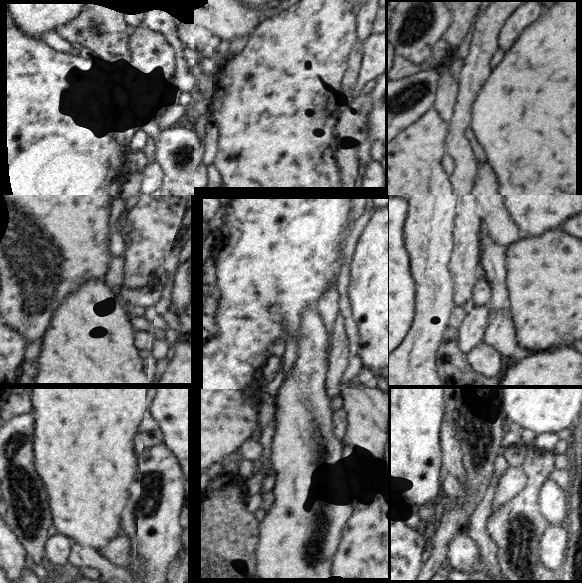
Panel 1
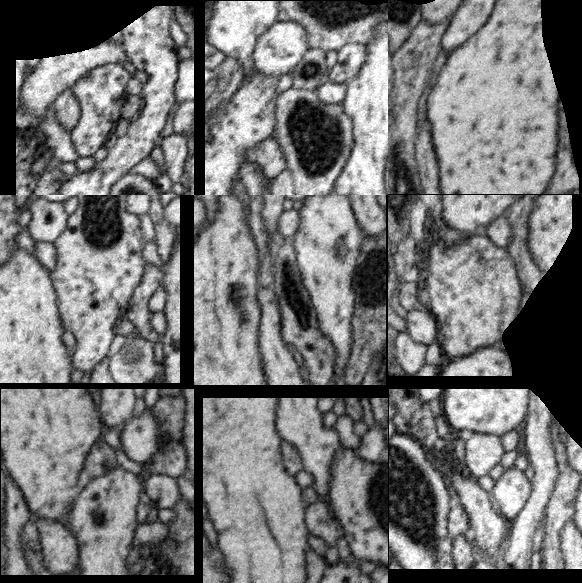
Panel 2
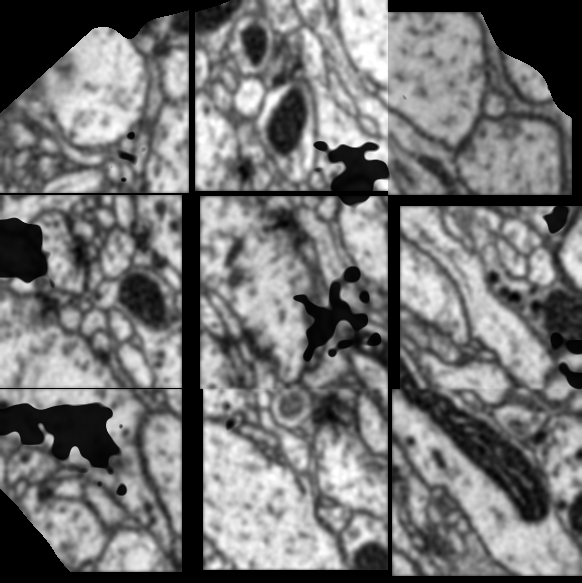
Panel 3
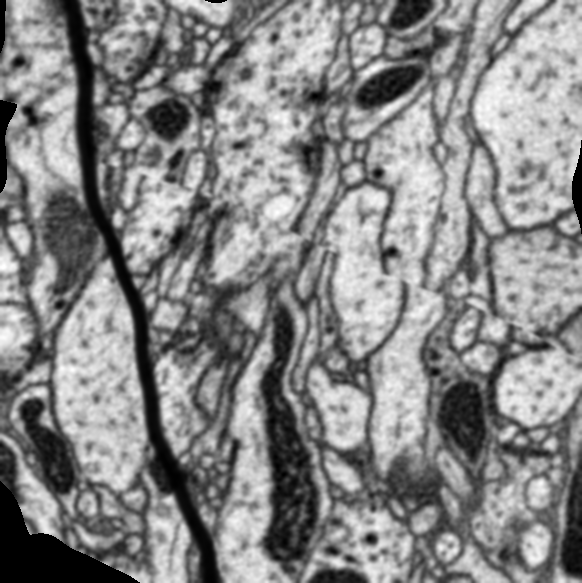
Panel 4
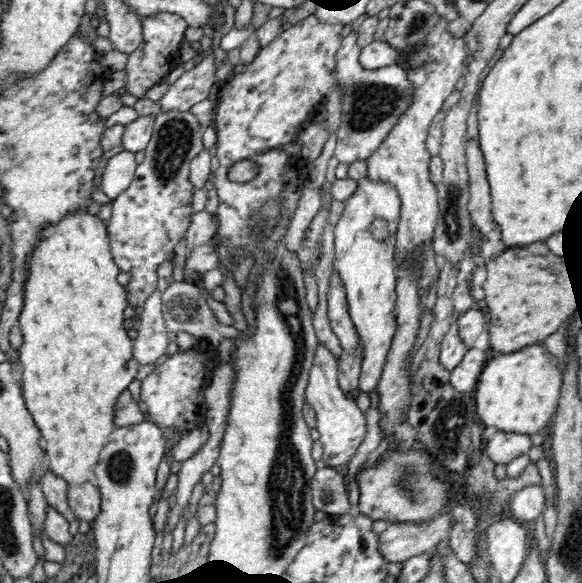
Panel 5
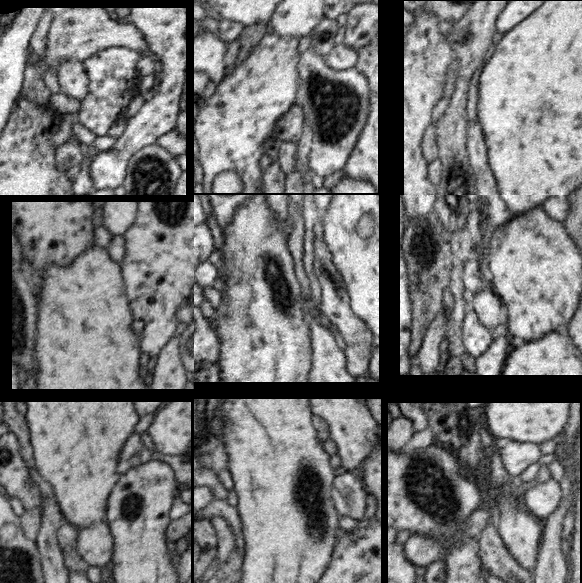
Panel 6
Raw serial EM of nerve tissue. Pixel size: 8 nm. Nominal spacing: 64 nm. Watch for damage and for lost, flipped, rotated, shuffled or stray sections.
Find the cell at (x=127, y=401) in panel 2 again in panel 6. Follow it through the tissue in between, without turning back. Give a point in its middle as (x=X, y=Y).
(x=170, y=378)

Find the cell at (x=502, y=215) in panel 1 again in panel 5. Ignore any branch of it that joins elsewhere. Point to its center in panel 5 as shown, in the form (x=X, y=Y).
(x=480, y=208)

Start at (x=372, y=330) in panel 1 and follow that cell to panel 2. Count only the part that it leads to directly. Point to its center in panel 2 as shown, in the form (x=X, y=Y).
(x=327, y=244)

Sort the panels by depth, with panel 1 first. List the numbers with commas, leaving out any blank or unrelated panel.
1, 4, 3, 5, 6, 2

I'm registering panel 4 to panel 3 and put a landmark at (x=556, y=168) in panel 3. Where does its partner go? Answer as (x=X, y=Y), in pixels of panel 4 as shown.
(x=564, y=305)

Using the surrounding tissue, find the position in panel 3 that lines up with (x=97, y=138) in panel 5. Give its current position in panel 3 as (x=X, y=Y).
(x=88, y=358)

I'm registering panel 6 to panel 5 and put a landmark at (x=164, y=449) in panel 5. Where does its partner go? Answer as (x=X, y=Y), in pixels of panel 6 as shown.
(x=178, y=481)

